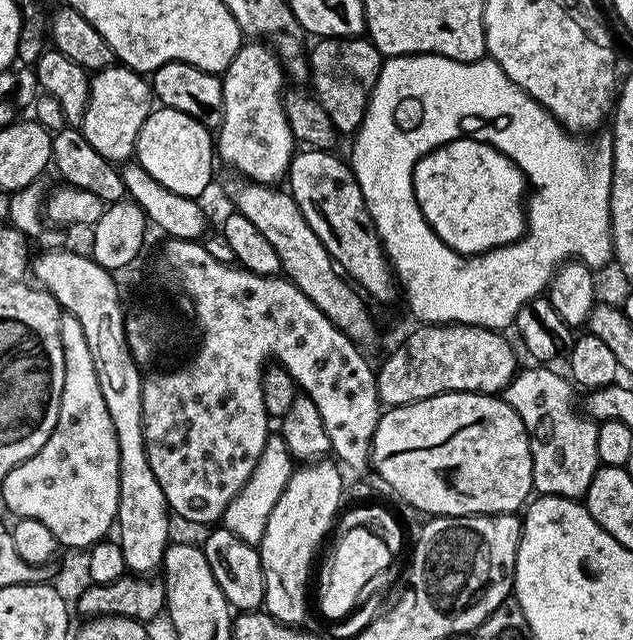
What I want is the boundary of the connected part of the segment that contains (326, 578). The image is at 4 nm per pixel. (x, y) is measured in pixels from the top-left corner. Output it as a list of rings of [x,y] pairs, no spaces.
[[[352,528],[351,530],[345,531],[345,533],[343,533],[341,535],[341,537],[342,537],[342,539],[340,539],[339,542],[336,543],[334,546],[334,555],[331,556],[330,563],[328,563],[326,566],[326,571],[324,571],[323,574],[319,576],[319,578],[317,575],[317,578],[316,578],[316,586],[317,586],[317,582],[318,582],[318,606],[320,609],[322,609],[322,614],[326,618],[342,618],[342,617],[344,617],[345,614],[348,613],[349,610],[352,609],[353,606],[357,604],[358,597],[360,597],[360,596],[363,597],[367,584],[370,583],[370,581],[373,578],[385,575],[384,572],[386,569],[389,568],[390,558],[392,558],[392,552],[390,551],[389,548],[386,547],[386,545],[384,545],[384,540],[380,540],[376,536],[372,536],[372,532],[368,532],[364,528]]]

